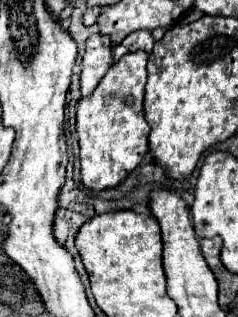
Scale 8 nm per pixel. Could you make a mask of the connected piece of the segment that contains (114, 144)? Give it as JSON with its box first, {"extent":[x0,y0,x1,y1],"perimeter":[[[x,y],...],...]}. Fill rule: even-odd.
{"extent":[76,52,150,190],"perimeter":[[[130,52],[116,60],[90,96],[80,98],[76,112],[76,134],[80,142],[82,184],[92,190],[118,186],[148,152],[150,126],[144,120],[144,84],[148,54]]]}

